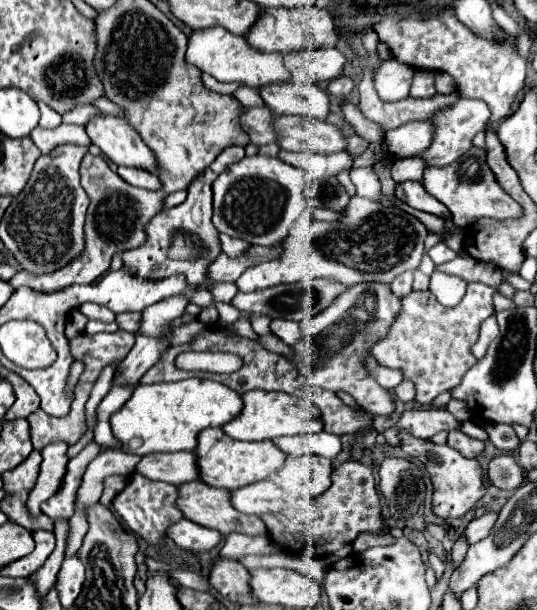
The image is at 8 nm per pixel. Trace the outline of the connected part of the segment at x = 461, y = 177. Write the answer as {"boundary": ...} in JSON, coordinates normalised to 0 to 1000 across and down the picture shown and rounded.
{"boundary":[[[886,239],[868,249],[864,259],[842,266],[834,275],[793,275],[786,305],[801,315],[801,321],[819,328],[842,348],[842,364],[857,374],[868,374],[894,357],[946,361],[953,354],[968,354],[968,338],[935,311],[920,292],[920,282],[909,275],[905,246],[894,246]]]}

